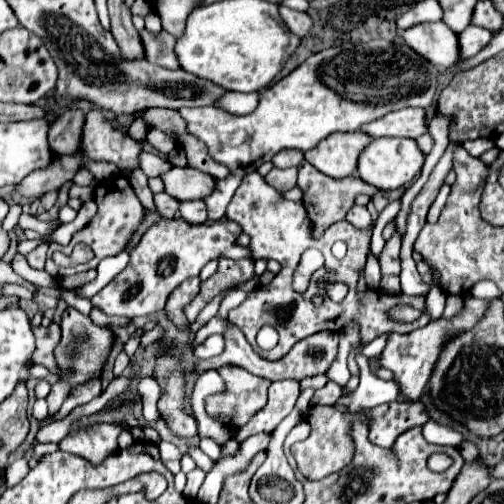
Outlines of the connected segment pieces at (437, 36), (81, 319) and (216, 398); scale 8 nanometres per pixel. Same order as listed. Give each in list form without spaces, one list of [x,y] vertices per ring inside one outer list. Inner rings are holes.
[[[440,20],[412,26],[410,30],[404,30],[400,38],[440,70],[446,70],[460,60],[458,36]]]
[[[66,308],[60,320],[60,328],[62,328],[62,338],[60,344],[54,350],[54,358],[58,362],[58,368],[62,370],[58,382],[52,386],[52,392],[48,394],[46,402],[48,402],[48,410],[50,414],[56,414],[62,406],[62,402],[70,396],[72,388],[86,384],[92,378],[102,378],[102,372],[108,364],[110,352],[114,348],[114,334],[110,328],[104,326],[96,326],[90,316],[82,314],[76,308]]]
[[[222,366],[222,368],[218,368],[218,374],[222,376],[226,386],[222,392],[206,398],[206,412],[208,412],[208,416],[220,420],[230,430],[242,428],[266,404],[266,392],[272,382],[268,378],[250,374],[248,370],[244,370],[240,366]]]

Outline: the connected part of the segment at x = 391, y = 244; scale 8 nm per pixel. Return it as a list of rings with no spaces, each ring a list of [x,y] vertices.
[[[396,230],[380,252],[382,274],[400,274],[400,232]]]

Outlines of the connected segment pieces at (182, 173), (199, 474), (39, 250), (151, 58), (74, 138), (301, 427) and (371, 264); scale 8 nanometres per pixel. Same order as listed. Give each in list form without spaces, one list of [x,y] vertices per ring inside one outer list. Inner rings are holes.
[[[170,168],[160,178],[164,182],[164,192],[180,202],[204,198],[214,190],[214,178],[192,168]]]
[[[196,468],[196,470],[188,472],[186,476],[188,476],[188,482],[186,482],[186,488],[184,488],[184,496],[190,498],[190,500],[194,500],[196,494],[198,494],[198,488],[202,486],[202,482],[206,478],[206,474],[200,468]]]
[[[40,244],[38,247],[36,247],[34,250],[26,255],[27,262],[32,268],[37,270],[44,270],[46,259],[45,247],[45,244]]]
[[[144,28],[144,30],[140,30],[140,38],[142,38],[142,46],[144,46],[144,54],[146,54],[148,62],[170,68],[170,70],[180,68],[178,60],[174,58],[176,38],[172,34],[166,34],[166,30],[152,34]]]
[[[68,108],[48,130],[50,148],[56,154],[76,154],[80,146],[80,132],[84,114],[76,108]]]
[[[302,422],[302,424],[298,424],[298,426],[294,426],[292,428],[292,432],[286,436],[286,442],[284,442],[284,452],[286,452],[286,456],[288,456],[288,460],[290,460],[290,464],[292,464],[292,468],[296,466],[294,464],[294,458],[292,458],[292,454],[290,454],[290,446],[294,444],[294,442],[298,442],[298,440],[304,440],[304,438],[308,438],[308,426],[306,426],[306,422]]]
[[[368,250],[368,260],[366,260],[364,276],[366,276],[368,288],[378,288],[380,286],[380,266],[378,266],[378,258],[370,250]]]

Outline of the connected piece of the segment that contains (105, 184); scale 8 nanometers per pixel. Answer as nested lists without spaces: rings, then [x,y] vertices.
[[[116,174],[108,180],[102,180],[98,186],[96,186],[96,204],[98,204],[98,212],[96,216],[82,228],[78,230],[74,236],[72,236],[72,242],[68,246],[60,246],[60,244],[50,244],[48,246],[48,254],[60,250],[60,252],[72,252],[72,248],[82,242],[82,244],[88,244],[92,250],[94,250],[94,258],[88,262],[88,264],[80,264],[76,268],[60,268],[56,266],[50,258],[46,260],[46,272],[54,278],[64,278],[64,276],[70,276],[70,274],[78,274],[78,272],[84,272],[84,270],[90,270],[90,268],[96,268],[98,262],[106,256],[116,256],[118,252],[124,250],[124,246],[128,244],[130,236],[136,232],[138,224],[142,222],[144,218],[144,206],[140,204],[140,200],[136,198],[128,178],[124,178],[122,174]]]

